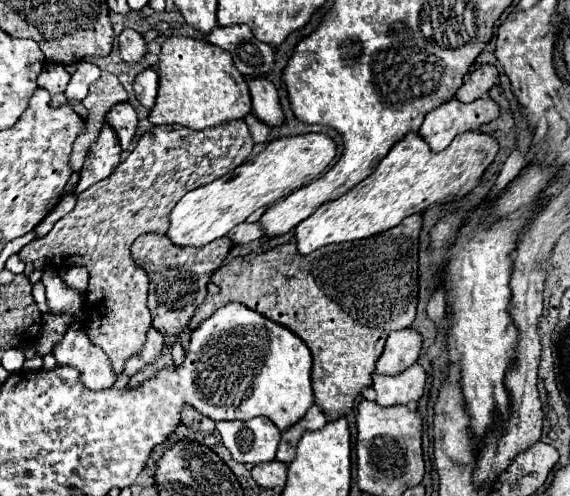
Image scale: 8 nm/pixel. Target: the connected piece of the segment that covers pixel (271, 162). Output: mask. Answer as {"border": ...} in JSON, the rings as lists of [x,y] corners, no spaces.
{"border":[[[327,134],[283,136],[269,142],[265,150],[243,162],[231,174],[187,192],[171,212],[169,240],[177,246],[205,246],[215,238],[229,234],[257,208],[267,208],[287,198],[297,188],[317,180],[333,162],[335,154],[337,146]]]}

